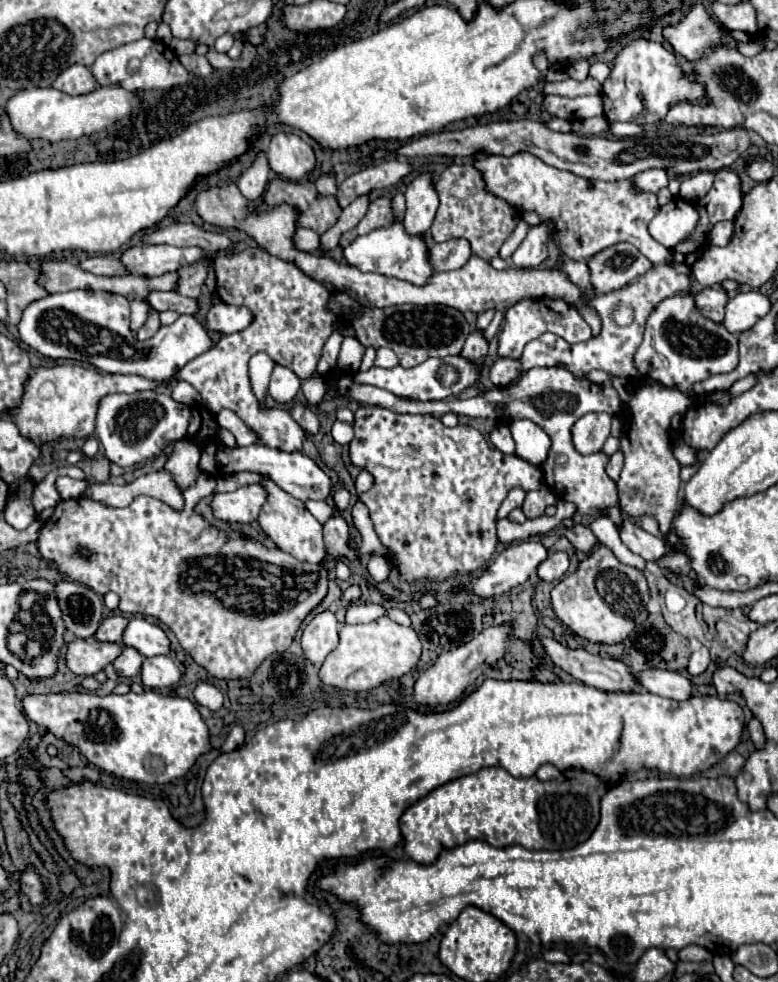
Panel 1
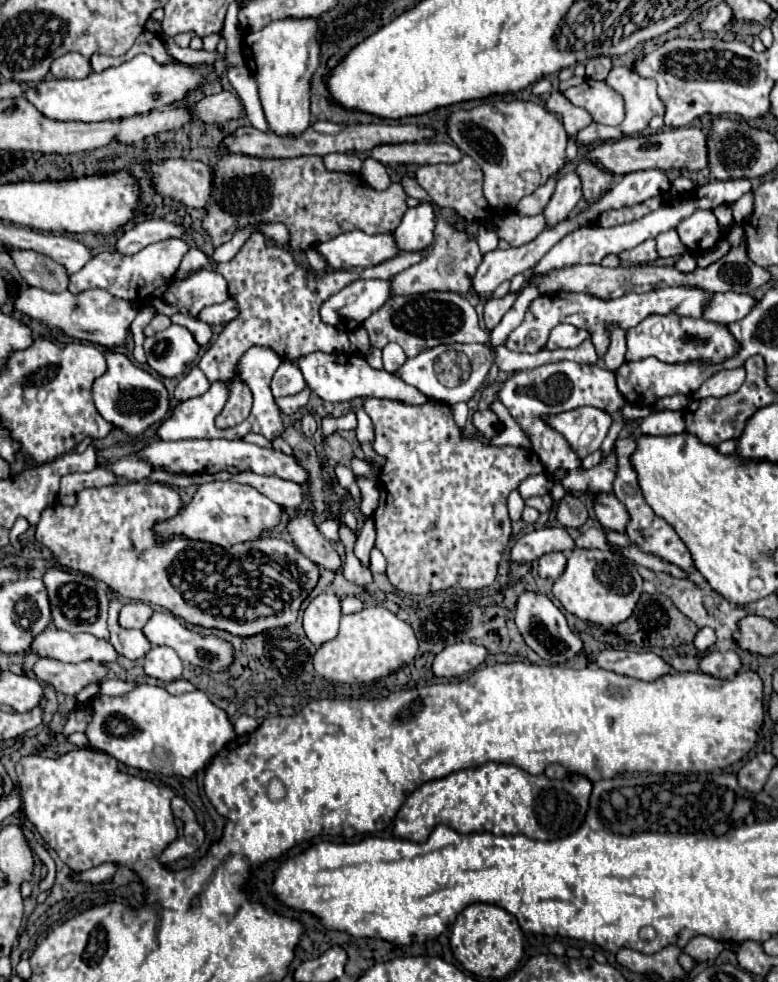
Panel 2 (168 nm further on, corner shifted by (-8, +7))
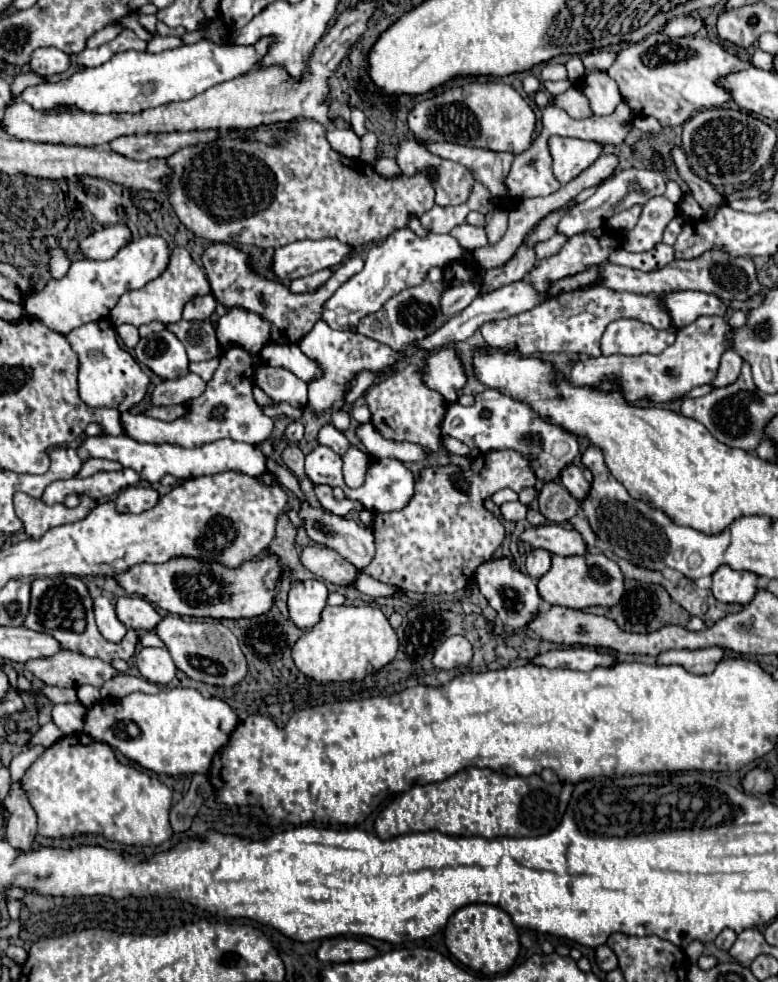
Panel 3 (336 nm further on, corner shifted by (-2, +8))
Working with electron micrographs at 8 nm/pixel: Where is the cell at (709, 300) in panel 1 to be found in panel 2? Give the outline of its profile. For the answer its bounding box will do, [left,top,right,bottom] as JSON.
[506,286,712,358]

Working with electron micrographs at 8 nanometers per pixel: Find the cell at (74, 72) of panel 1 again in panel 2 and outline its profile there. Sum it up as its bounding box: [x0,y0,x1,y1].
[50,52,92,80]

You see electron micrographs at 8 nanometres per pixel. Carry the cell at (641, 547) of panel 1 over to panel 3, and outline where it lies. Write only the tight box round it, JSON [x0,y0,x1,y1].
[560,463,590,501]

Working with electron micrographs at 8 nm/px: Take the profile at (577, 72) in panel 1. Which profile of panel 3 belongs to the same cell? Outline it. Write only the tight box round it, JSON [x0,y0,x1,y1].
[566,55,584,79]

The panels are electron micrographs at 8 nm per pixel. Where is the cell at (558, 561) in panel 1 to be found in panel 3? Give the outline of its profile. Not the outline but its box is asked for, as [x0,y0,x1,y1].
[526,549,550,579]

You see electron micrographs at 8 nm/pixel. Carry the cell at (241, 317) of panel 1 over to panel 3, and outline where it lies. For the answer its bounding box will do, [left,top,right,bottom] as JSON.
[182,295,216,321]

